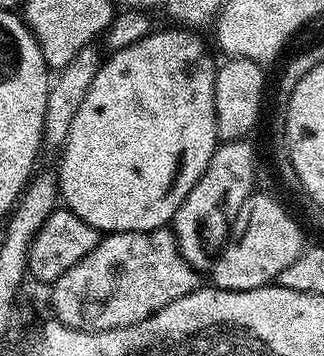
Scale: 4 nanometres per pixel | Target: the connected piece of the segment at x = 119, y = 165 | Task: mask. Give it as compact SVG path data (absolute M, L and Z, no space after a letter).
M168 26L161 30L153 30L142 42L134 42L134 46L126 46L122 50L112 52L101 63L98 74L94 74L94 82L90 82L90 90L86 90L86 98L82 98L82 106L78 106L78 114L74 114L74 122L70 122L70 134L66 138L60 156L60 172L58 171L58 196L63 207L68 208L78 218L90 222L101 234L113 232L149 232L155 228L171 225L176 216L178 206L194 190L194 182L202 178L210 158L214 154L218 137L216 135L216 111L214 110L214 82L216 81L217 61L204 56L204 44L195 31L183 26Z

